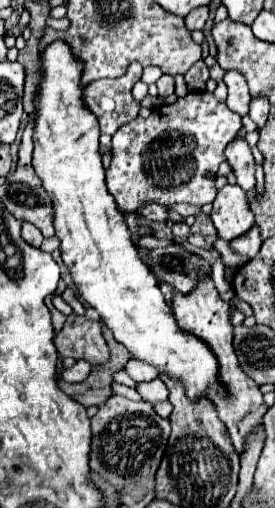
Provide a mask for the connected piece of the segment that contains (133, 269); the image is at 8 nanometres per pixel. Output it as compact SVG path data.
M53 40L39 52L39 84L33 98L35 106L35 150L33 150L33 168L43 182L45 192L53 202L53 224L55 234L61 240L63 262L69 268L77 292L85 304L95 308L105 322L105 326L113 332L119 344L123 344L135 360L147 362L159 370L159 374L167 374L171 380L181 382L189 400L207 398L207 390L217 390L221 396L227 396L225 386L219 382L219 362L213 354L211 346L201 338L185 332L177 324L177 316L165 302L157 278L151 274L149 266L141 260L131 232L125 224L123 212L117 210L117 204L111 192L105 186L105 170L101 164L99 152L99 122L97 116L85 106L85 86L81 84L83 66L81 60L71 52L65 40Z

